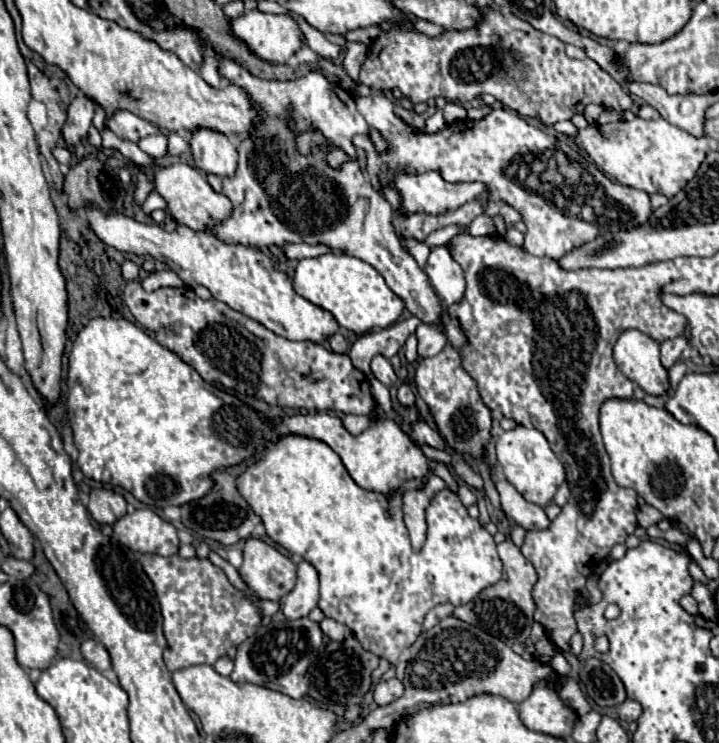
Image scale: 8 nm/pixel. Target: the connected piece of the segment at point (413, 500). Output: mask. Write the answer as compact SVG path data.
M430 475L426 479L426 487L408 490L403 494L404 521L406 521L408 531L410 531L412 549L416 549L416 551L420 551L424 541L426 541L426 509L432 503L432 497L444 487L446 485L440 477Z

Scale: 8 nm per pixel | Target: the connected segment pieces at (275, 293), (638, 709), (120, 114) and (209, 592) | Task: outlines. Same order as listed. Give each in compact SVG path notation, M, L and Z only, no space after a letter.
M86 207L92 231L110 247L122 253L134 255L152 255L154 259L166 263L188 287L204 285L210 289L212 297L226 303L234 311L240 311L254 321L260 321L264 327L282 337L294 341L314 341L322 343L338 331L338 323L326 309L310 303L300 297L286 273L274 269L272 259L260 249L224 243L214 233L194 231L186 225L180 225L172 233L164 231L160 225L144 225L126 215L102 215L94 207Z
M626 699L622 705L618 705L618 717L622 721L636 721L642 713L642 705L638 701L632 701L632 699Z
M116 111L110 121L108 121L108 129L112 129L118 137L128 139L128 141L138 141L140 137L146 135L154 135L160 133L152 123L144 121L142 117L130 113L130 111Z
M144 555L142 567L154 583L164 617L164 637L168 647L164 661L170 673L190 665L214 665L222 655L234 657L236 647L260 627L260 609L248 601L248 595L234 589L224 571L208 559L182 559L180 555Z

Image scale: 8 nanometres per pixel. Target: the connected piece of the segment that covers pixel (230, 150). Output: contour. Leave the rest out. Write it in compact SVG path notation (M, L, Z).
M194 129L192 139L192 157L198 169L214 173L220 177L232 177L238 165L236 143L214 129Z

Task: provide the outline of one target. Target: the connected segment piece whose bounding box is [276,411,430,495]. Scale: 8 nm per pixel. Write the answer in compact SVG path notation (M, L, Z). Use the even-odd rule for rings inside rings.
M317 412L314 415L294 415L286 417L280 425L276 425L276 431L282 435L294 433L294 435L304 435L304 437L314 437L330 445L346 465L350 477L366 491L376 491L376 493L386 493L392 495L398 491L398 487L408 481L408 479L424 479L430 475L428 459L420 451L420 447L414 445L414 441L400 429L400 425L392 419L378 421L376 425L368 427L360 435L350 435L346 427L342 425L342 419L334 412Z

